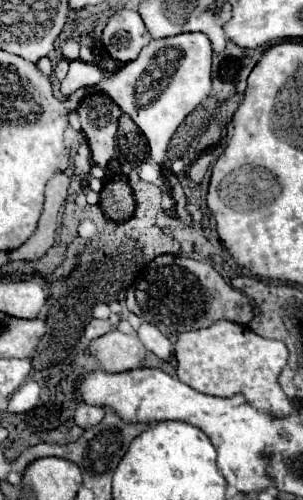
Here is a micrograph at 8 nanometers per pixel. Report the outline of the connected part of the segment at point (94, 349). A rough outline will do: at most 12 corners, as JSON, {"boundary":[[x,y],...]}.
{"boundary":[[109,331],[89,343],[103,371],[141,367],[137,335]]}

